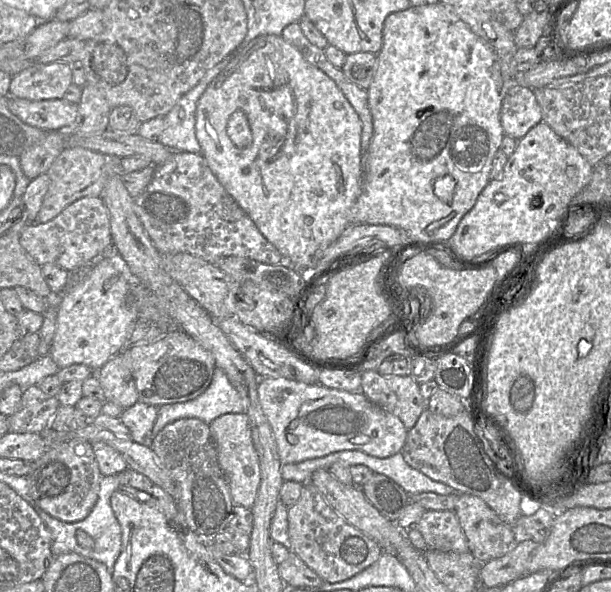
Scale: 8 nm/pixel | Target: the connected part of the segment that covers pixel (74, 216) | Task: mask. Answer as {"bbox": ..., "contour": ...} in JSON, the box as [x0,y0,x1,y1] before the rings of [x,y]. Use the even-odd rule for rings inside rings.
{"bbox":[20,197,113,272],"contour":[[[83,197],[47,223],[32,223],[20,233],[20,244],[40,265],[53,264],[74,272],[113,249],[108,209],[99,197]]]}

